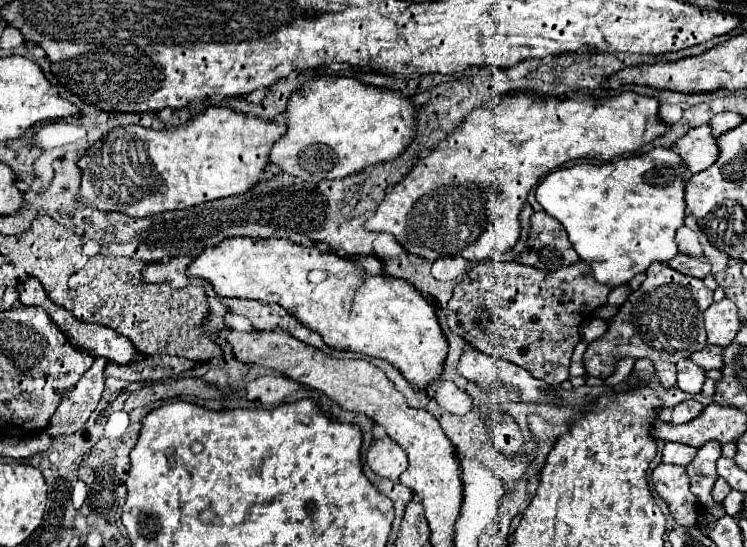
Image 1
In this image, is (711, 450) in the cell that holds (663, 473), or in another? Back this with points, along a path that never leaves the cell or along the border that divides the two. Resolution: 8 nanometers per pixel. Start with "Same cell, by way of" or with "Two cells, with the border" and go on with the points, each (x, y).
Two cells, with the border (686, 467), (686, 472), (688, 473), (688, 478), (690, 479), (690, 490), (692, 491), (692, 494), (696, 496), (701, 506)

